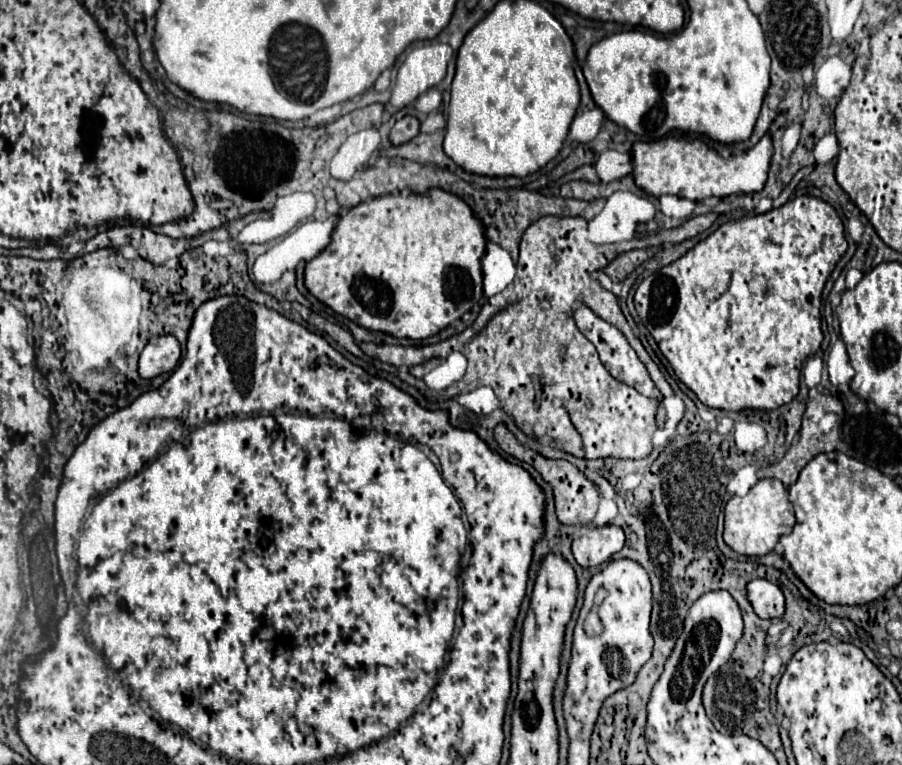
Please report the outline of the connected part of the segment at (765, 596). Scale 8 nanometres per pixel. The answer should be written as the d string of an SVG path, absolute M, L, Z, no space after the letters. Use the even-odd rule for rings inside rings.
M756 578L748 582L746 596L760 618L780 618L784 614L784 596L780 588L768 580Z

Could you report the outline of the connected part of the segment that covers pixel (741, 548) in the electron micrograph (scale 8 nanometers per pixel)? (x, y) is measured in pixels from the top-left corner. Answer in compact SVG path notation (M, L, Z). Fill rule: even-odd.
M762 478L746 496L732 496L724 510L724 542L738 554L764 556L774 550L782 534L792 532L796 518L788 500L788 490L780 480Z

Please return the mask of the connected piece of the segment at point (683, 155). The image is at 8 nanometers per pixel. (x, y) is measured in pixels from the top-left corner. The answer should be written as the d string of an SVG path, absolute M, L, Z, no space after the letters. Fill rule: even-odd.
M766 134L748 152L730 158L720 158L696 136L668 136L656 142L634 142L630 154L632 176L640 190L656 198L662 194L674 194L692 202L702 202L712 196L726 198L730 194L760 192L766 184L768 164L772 158L772 140Z

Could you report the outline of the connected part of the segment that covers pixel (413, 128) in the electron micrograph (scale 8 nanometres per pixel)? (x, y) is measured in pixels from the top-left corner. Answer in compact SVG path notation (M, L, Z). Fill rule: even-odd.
M404 116L404 118L400 118L400 120L394 124L394 128L392 128L392 132L390 132L390 142L392 142L394 146L400 146L400 144L412 140L412 138L420 132L418 128L420 128L418 118L414 118L414 116Z

